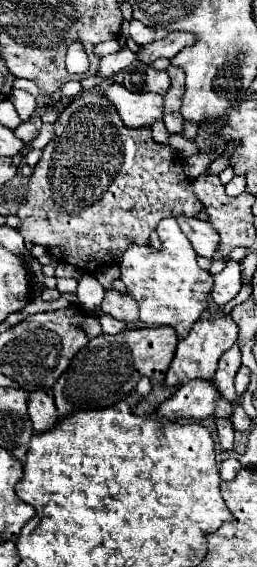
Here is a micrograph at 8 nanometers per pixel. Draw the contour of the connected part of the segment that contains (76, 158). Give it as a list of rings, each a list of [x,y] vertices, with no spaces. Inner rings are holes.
[[[84,89],[80,91],[74,101],[70,101],[70,105],[60,113],[58,121],[54,123],[54,137],[52,141],[44,147],[42,151],[42,159],[38,161],[38,165],[34,167],[34,173],[30,177],[30,183],[28,183],[28,197],[26,197],[26,203],[18,209],[18,217],[22,219],[22,227],[20,227],[20,235],[26,239],[26,241],[32,241],[36,245],[42,245],[46,247],[46,251],[58,259],[58,263],[70,263],[74,267],[78,267],[80,271],[84,273],[94,273],[98,267],[102,265],[118,265],[120,259],[122,259],[122,253],[128,249],[128,245],[136,243],[136,245],[150,245],[150,233],[156,229],[156,225],[166,219],[166,217],[196,217],[204,207],[200,205],[200,201],[196,199],[194,191],[192,191],[192,181],[190,177],[186,177],[184,169],[182,169],[182,159],[180,155],[168,147],[168,145],[158,145],[154,139],[152,139],[152,133],[148,127],[144,129],[130,129],[126,125],[122,125],[122,119],[118,117],[118,111],[114,109],[114,105],[110,105],[110,101],[106,101],[106,95],[102,93],[102,89]]]

